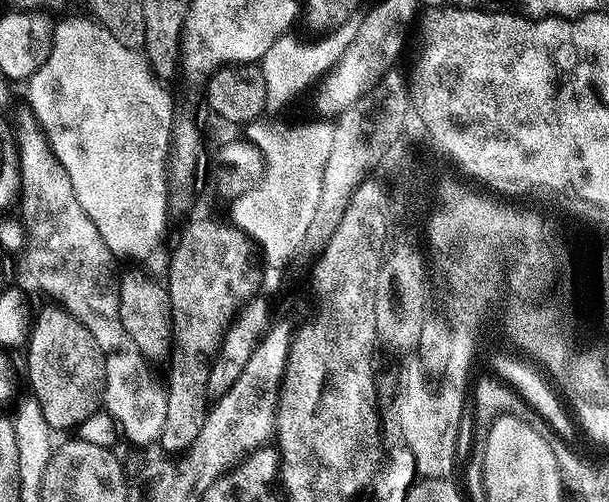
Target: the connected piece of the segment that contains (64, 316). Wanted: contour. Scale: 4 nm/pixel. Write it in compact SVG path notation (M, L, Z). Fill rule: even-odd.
M60 305L52 306L43 308L38 315L36 312L32 320L31 330L27 335L29 348L25 351L25 367L29 370L28 390L35 393L47 425L58 433L67 430L68 427L76 429L81 422L98 410L102 402L102 355L87 329L70 311L66 311Z

